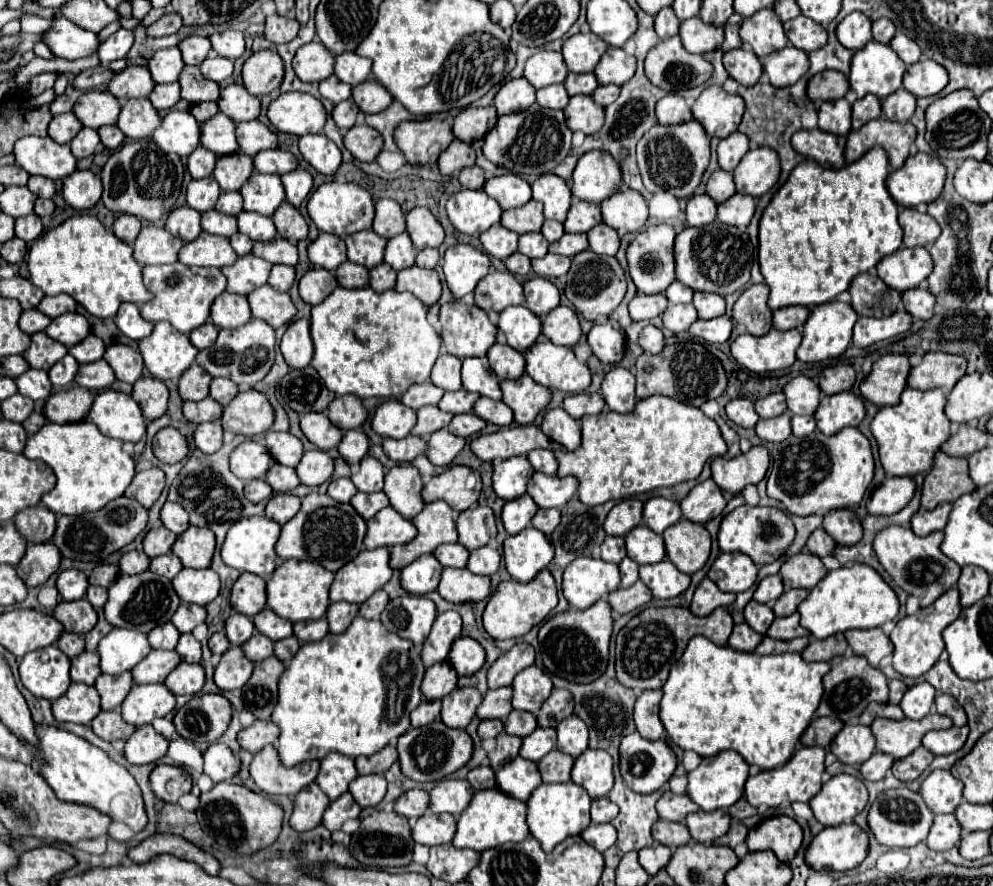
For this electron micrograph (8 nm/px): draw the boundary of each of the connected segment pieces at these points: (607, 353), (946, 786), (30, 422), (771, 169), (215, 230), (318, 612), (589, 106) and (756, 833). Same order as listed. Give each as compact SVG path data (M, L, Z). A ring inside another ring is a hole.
M612 318L596 324L588 332L588 344L594 356L604 364L618 364L624 356L624 332Z
M934 770L922 782L922 798L934 814L954 814L962 802L964 784L960 784L950 770Z
M32 412L32 414L22 422L22 426L26 428L28 434L36 434L44 424L46 424L46 418L44 418L42 414L38 414L38 412Z
M752 148L732 174L738 192L762 196L780 178L780 158L772 148Z
M208 210L208 212L202 214L202 228L210 234L220 234L220 236L226 236L226 238L230 238L232 234L238 232L236 218L222 214L218 210Z
M284 560L268 580L268 606L282 618L290 622L300 620L318 620L326 614L330 606L328 590L334 580L334 574L320 564L306 562L306 560Z
M572 96L568 106L564 108L564 116L566 116L566 124L572 132L582 130L584 134L596 134L604 124L604 108L600 104L596 104L592 100L592 96Z
M776 816L760 822L748 832L746 844L750 850L772 850L776 858L784 864L790 864L802 844L802 828L794 818Z

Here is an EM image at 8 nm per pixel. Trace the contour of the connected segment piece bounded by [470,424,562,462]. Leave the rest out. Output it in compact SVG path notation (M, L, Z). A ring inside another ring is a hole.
M528 424L516 428L502 428L494 434L482 434L472 440L470 448L480 460L492 462L512 456L526 456L530 450L536 448L560 450L562 446L552 442L548 436L544 436L544 432L538 426Z

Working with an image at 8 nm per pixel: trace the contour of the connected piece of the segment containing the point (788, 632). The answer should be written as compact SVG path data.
M794 612L792 616L776 618L768 630L768 636L774 640L792 640L798 636L810 636L810 632L798 624L798 612Z

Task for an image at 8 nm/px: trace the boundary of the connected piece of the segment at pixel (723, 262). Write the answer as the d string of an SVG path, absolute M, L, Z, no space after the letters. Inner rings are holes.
M720 222L706 224L702 228L684 228L676 236L674 258L676 258L676 280L692 290L714 292L720 296L732 294L750 282L752 268L752 242L746 232L724 226Z

